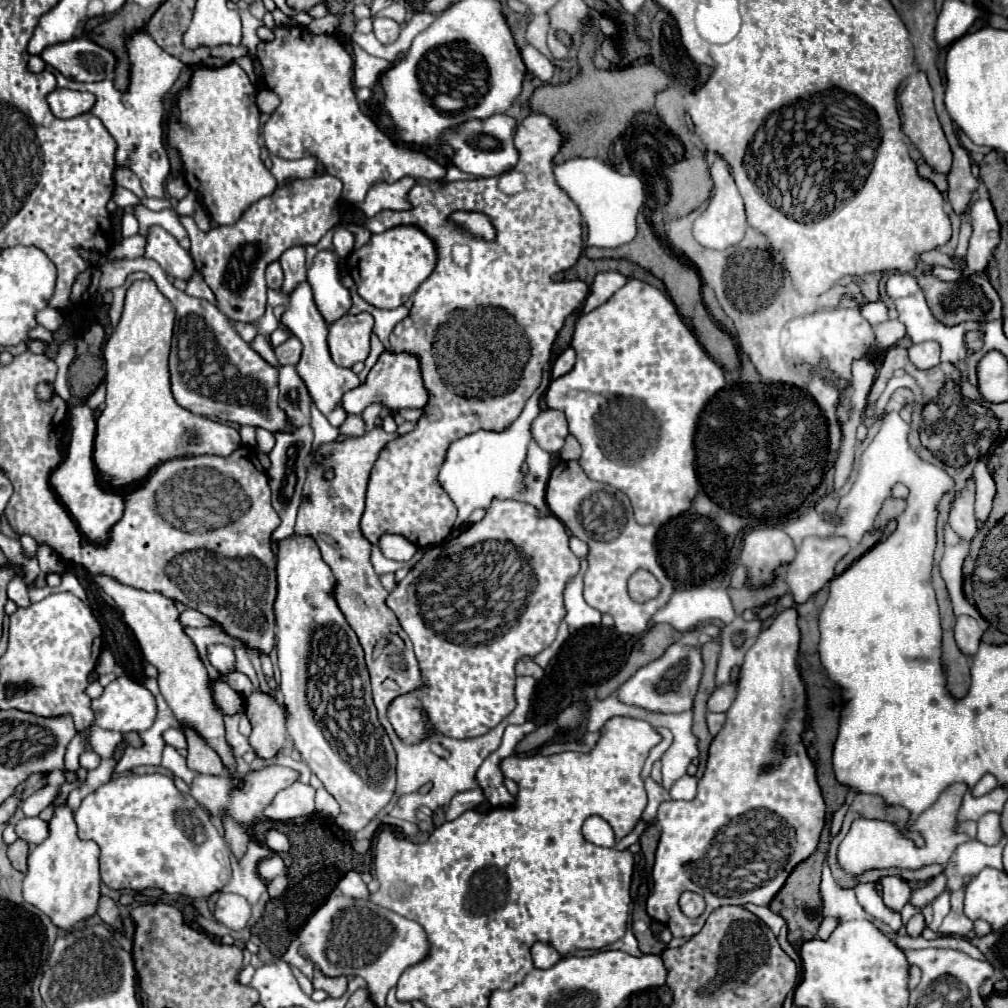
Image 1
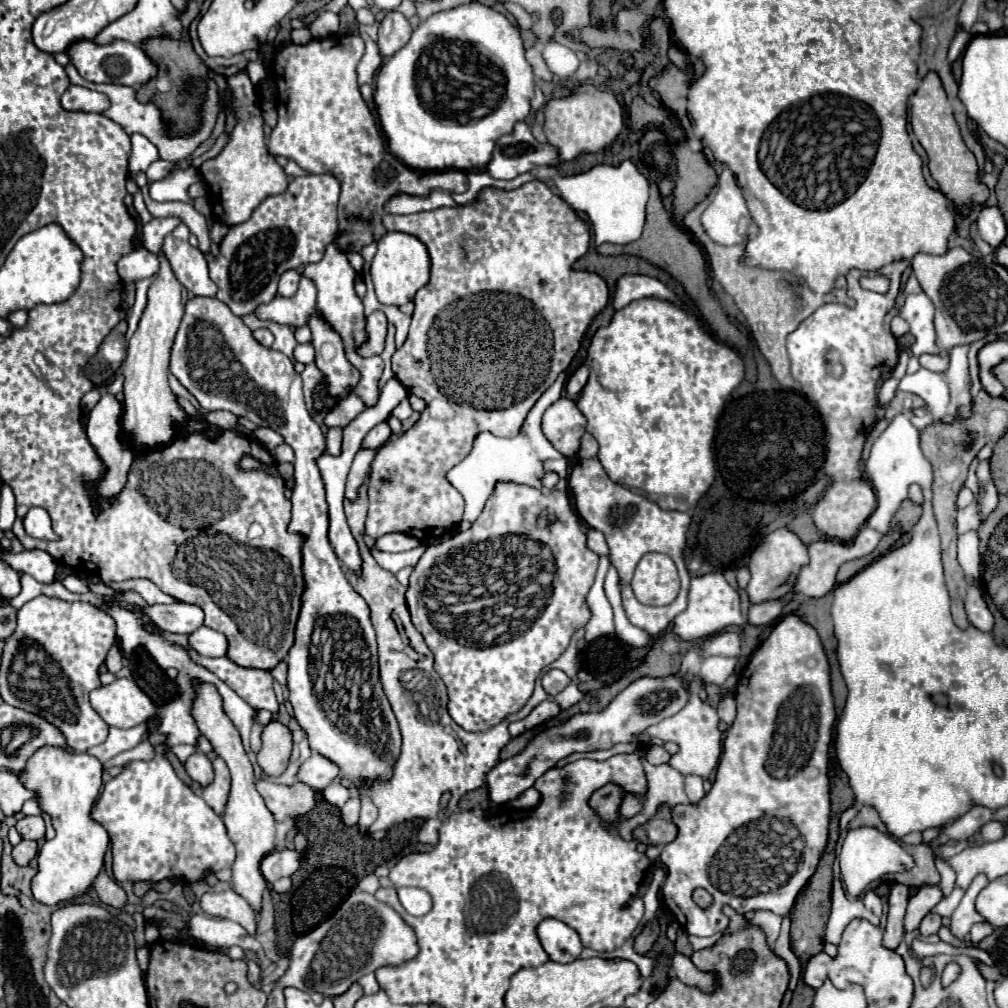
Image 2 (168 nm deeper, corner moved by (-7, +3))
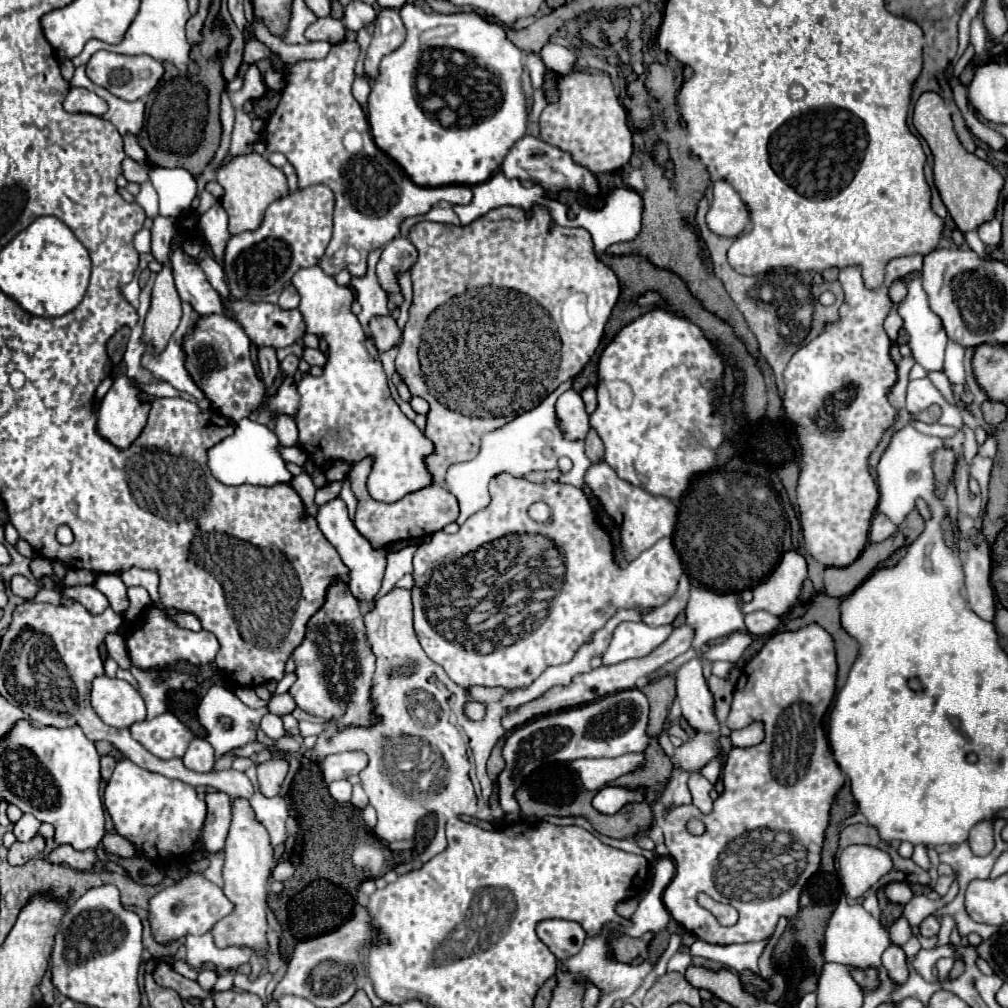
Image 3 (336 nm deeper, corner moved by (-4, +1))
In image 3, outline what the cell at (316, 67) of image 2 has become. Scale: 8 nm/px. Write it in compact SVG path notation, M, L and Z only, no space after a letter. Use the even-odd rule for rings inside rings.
M343 41L331 47L329 55L321 61L299 61L285 71L287 87L265 127L267 151L279 151L295 167L299 189L311 185L325 185L335 195L333 237L319 259L319 267L327 275L337 275L347 269L351 277L363 277L367 273L367 255L373 249L385 247L399 235L401 223L411 215L425 215L441 201L451 205L469 205L473 199L471 187L447 185L447 187L419 187L409 175L381 149L377 149L369 129L369 121L361 105L351 95L351 83L355 77L355 61L359 45L355 41ZM347 131L361 131L363 149L353 155L343 147ZM361 193L361 195L359 195ZM355 251L359 255L355 261Z

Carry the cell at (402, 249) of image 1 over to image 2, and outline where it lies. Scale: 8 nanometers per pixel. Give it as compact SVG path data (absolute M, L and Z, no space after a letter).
M386 233L378 241L378 251L370 265L370 275L374 281L376 297L384 305L406 305L414 299L416 291L430 281L430 255L426 245L408 233Z

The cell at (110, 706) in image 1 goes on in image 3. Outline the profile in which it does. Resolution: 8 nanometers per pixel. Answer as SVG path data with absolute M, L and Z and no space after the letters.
M107 675L93 679L91 705L99 719L111 727L129 727L145 719L145 701L139 691L127 681Z

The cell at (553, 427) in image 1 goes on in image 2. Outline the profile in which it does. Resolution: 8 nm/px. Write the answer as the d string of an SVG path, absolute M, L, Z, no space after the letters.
M560 397L560 401L550 405L542 419L542 431L546 439L568 459L578 453L584 429L586 417L578 411L576 403L566 397Z

